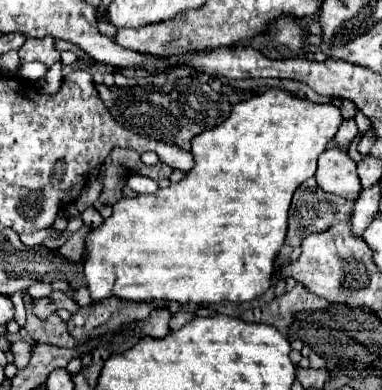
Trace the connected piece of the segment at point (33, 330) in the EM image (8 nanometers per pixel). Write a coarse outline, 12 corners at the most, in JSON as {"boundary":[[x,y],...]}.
{"boundary":[[24,292],[28,322],[34,342],[74,348],[76,340],[58,314],[36,318],[34,298]]}

